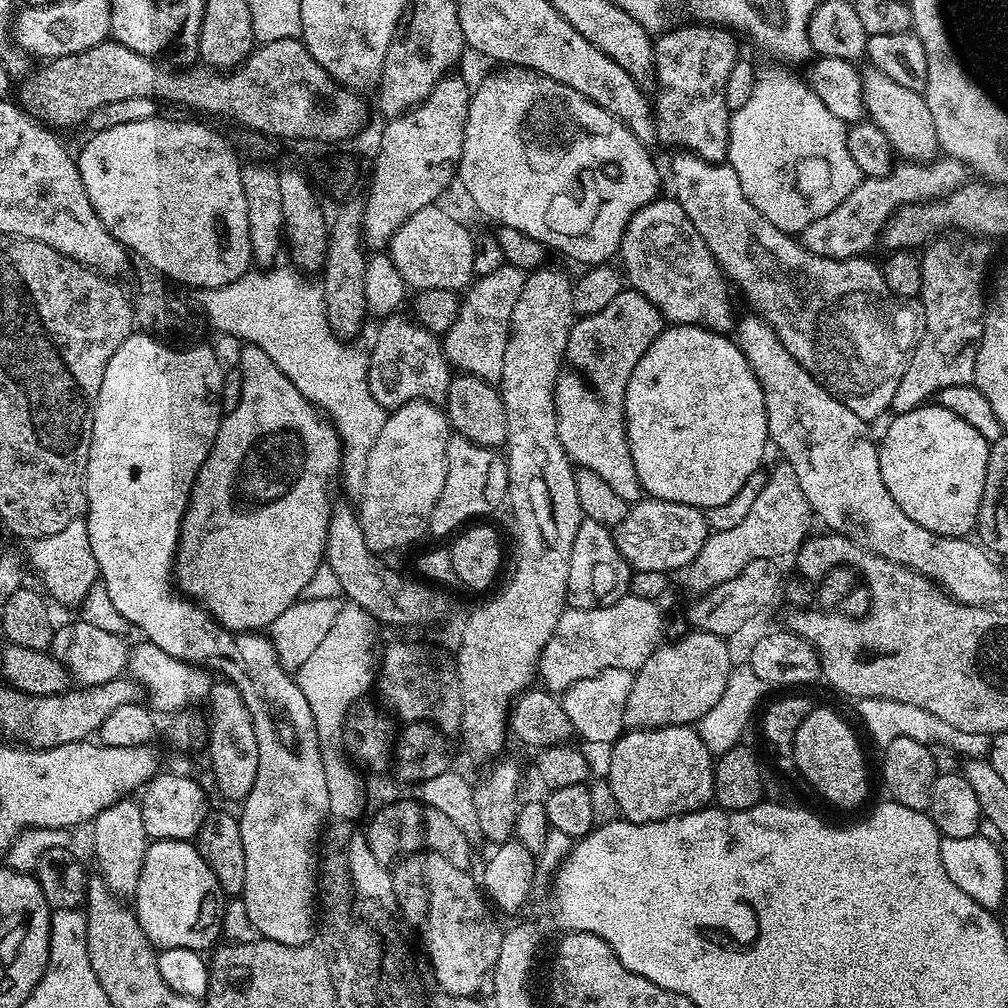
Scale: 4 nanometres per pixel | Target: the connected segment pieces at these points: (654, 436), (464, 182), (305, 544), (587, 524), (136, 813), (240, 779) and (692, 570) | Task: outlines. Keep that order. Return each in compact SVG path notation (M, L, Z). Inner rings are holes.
M674 324L665 327L664 331L658 334L658 338L654 338L654 342L650 342L650 350L646 350L646 354L642 354L642 358L638 358L638 366L634 366L634 374L630 374L630 382L626 382L624 421L630 446L630 458L634 458L634 470L638 472L641 489L651 499L682 502L686 506L694 506L701 510L717 508L730 502L730 498L734 498L734 494L738 494L738 490L742 490L744 483L761 471L760 463L764 460L764 451L770 448L762 386L758 386L758 378L754 378L754 370L750 370L750 362L746 362L735 339L712 332L708 328L699 328L696 324Z
M504 66L499 70L501 72L490 73L477 88L475 85L468 101L468 117L458 165L458 184L468 191L473 206L482 215L489 216L493 220L493 225L518 230L544 245L545 249L552 251L553 248L554 251L584 264L580 266L595 266L611 261L620 251L620 239L632 215L661 195L660 172L656 169L651 154L648 153L651 152L649 147L641 143L622 121L611 116L606 110L602 110L602 106L590 102L590 98L578 94L578 90L570 90L570 86L551 80L540 72L531 72L528 68Z
M244 344L240 352L238 371L242 378L242 398L238 398L238 406L230 410L221 419L220 429L212 443L210 454L198 470L196 481L192 483L192 493L188 499L188 509L180 523L180 541L176 547L176 563L174 565L174 584L189 600L195 600L201 608L205 608L222 627L231 632L255 632L267 629L268 625L297 600L305 595L304 587L316 576L316 571L325 563L324 547L326 546L326 530L328 529L328 487L332 479L337 479L340 471L340 453L342 445L335 427L318 411L315 404L307 400L303 394L278 370L276 363L262 350L253 344Z
M587 518L582 521L574 534L574 550L570 550L567 603L574 608L601 608L618 602L629 595L632 573L609 528Z
M125 798L102 810L91 821L92 848L96 851L98 874L106 882L108 890L121 898L135 897L138 878L142 878L142 862L150 843L146 826L142 826L142 810L135 799Z
M213 683L206 697L206 704L213 708L212 725L206 728L208 760L212 763L212 780L217 790L228 800L243 802L250 794L258 774L258 738L254 738L250 710L246 710L242 694L233 684L220 683Z
M783 462L772 473L767 473L758 498L754 498L754 506L750 506L746 518L742 518L734 530L712 532L702 546L698 558L687 569L686 575L692 583L696 594L712 591L722 582L730 582L750 562L755 560L776 560L789 552L795 553L813 531L814 513L806 502L806 494L802 494L802 486L798 486L798 478L794 478L794 470Z

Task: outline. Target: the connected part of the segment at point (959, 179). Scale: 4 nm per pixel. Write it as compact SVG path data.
M945 155L929 160L927 164L897 163L885 176L861 179L860 185L850 190L850 194L846 194L846 198L842 198L842 202L838 202L838 206L830 210L830 214L808 221L803 232L799 233L799 244L810 254L822 258L848 260L851 256L863 256L875 240L877 243L881 239L884 224L894 215L896 209L909 204L939 200L964 183L964 165Z

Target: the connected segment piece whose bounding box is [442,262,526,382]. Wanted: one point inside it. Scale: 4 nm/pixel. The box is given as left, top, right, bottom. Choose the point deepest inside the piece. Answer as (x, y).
(475, 345)

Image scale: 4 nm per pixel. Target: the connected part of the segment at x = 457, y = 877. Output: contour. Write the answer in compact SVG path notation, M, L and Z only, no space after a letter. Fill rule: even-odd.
M427 850L405 855L392 872L394 894L400 911L414 929L427 955L428 963L432 965L432 972L436 975L440 990L449 992L451 996L475 997L482 986L482 978L492 975L492 967L504 950L505 933L500 932L499 926L496 925L496 920L492 917L493 909L477 877L475 880L472 874L471 871L454 866L454 862L446 862L446 858L442 858L436 852Z

